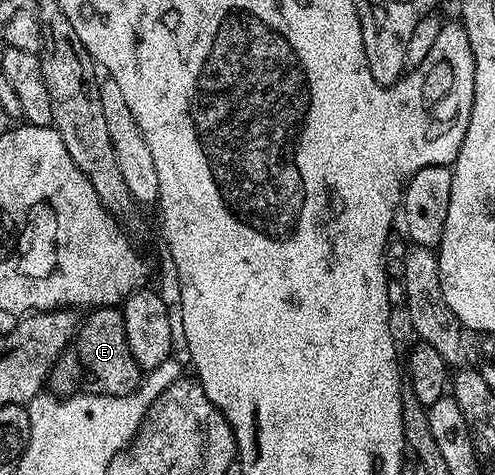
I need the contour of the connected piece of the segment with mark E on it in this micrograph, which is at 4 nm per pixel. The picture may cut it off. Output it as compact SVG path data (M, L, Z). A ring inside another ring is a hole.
M98 306L93 309L90 317L81 321L80 327L73 340L67 344L62 356L55 362L50 371L48 384L59 397L65 398L81 393L85 384L90 384L89 391L94 394L107 396L125 396L127 392L135 392L140 387L140 369L136 358L132 358L132 350L128 350L128 338L124 330L121 311L114 306Z

